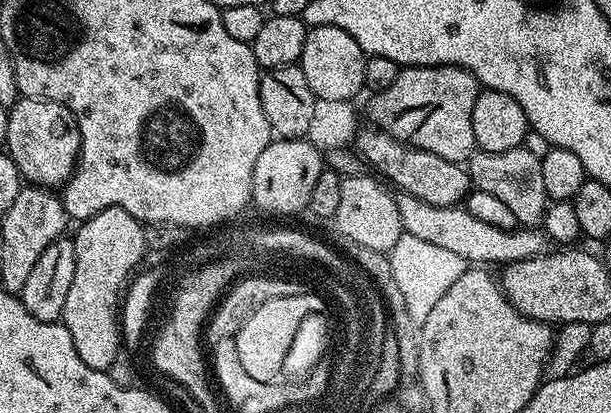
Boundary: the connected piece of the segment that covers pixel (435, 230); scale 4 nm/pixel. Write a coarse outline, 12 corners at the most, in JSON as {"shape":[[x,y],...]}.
{"shape":[[396,193],[405,234],[506,264],[548,253],[542,229],[502,230],[459,204]]}

